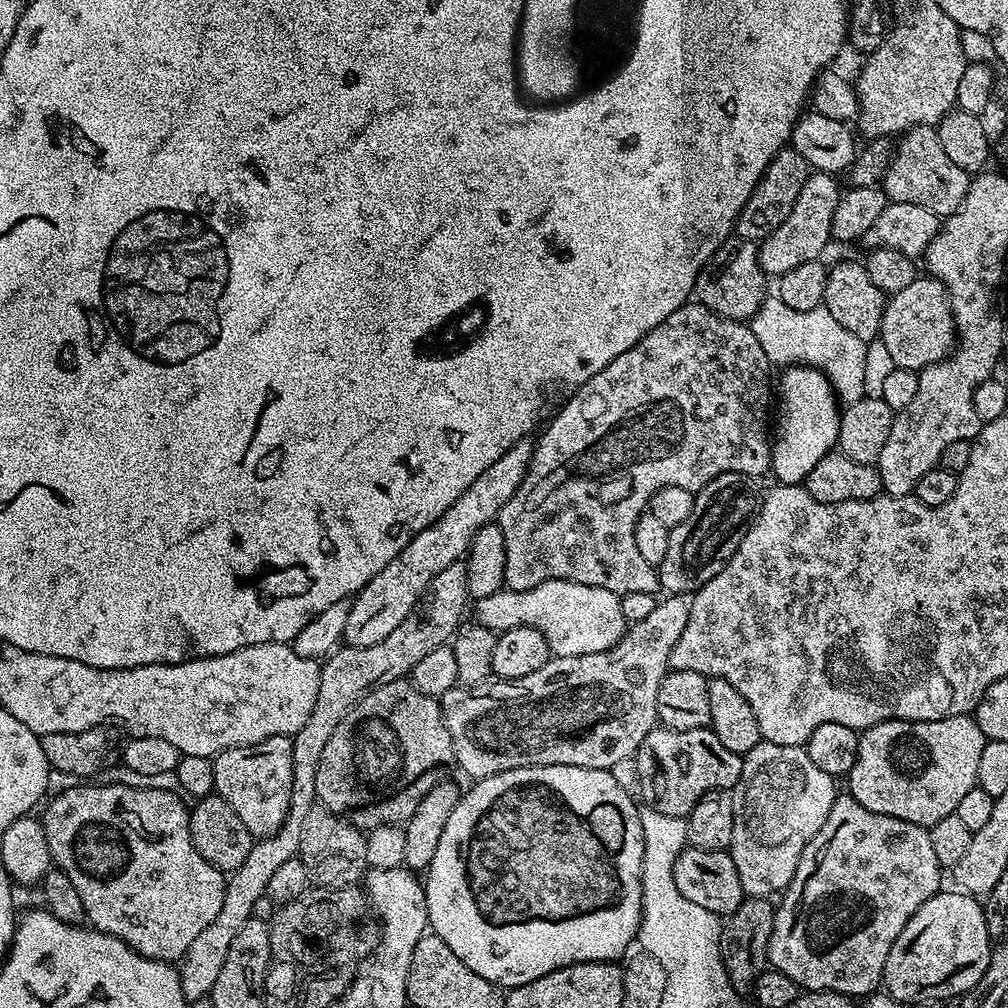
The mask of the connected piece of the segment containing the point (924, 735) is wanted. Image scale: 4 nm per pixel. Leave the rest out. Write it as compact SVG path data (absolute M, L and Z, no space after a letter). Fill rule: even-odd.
M971 715L966 716L947 716L941 720L887 720L881 724L875 724L869 728L863 729L859 733L860 741L858 742L858 758L854 758L854 766L848 771L846 777L847 795L858 802L858 806L866 806L866 810L874 810L874 814L886 814L890 818L902 818L902 822L914 822L918 826L930 829L942 818L955 813L958 802L972 788L977 787L976 779L978 778L978 761L980 761L982 750L986 743L982 730L978 730L975 719Z

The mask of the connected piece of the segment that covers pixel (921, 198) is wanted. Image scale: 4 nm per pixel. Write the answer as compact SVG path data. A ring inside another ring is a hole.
M920 124L910 128L899 137L892 153L892 164L886 170L882 185L891 203L910 202L914 206L922 206L934 215L946 218L962 206L968 193L970 174L954 162L942 150L942 142L938 138L936 128Z

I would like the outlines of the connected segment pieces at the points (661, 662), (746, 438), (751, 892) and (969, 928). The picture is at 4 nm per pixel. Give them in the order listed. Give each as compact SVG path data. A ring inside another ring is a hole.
M674 592L665 595L654 606L646 618L636 623L629 623L626 631L621 635L620 641L610 650L602 650L594 654L582 654L581 656L552 656L545 664L538 666L534 674L526 674L517 680L502 680L499 678L489 678L484 683L476 684L472 687L455 686L446 690L444 696L439 697L440 713L444 716L446 730L450 730L450 742L454 746L456 764L466 775L471 778L483 778L493 776L506 770L515 768L541 768L542 766L582 766L583 768L607 768L611 770L614 765L623 760L631 760L640 749L640 743L650 734L653 728L657 727L656 711L658 710L658 686L662 678L670 671L668 659L678 642L682 638L682 630L686 630L686 622L690 622L690 606L692 605L693 593Z
M695 302L683 304L681 308L674 310L674 314L666 318L666 322L654 326L654 330L650 330L646 338L630 346L626 354L618 354L618 358L614 358L610 366L598 370L598 374L594 374L590 382L583 384L569 400L564 401L555 415L547 421L546 427L539 433L540 441L537 439L532 449L532 464L528 467L528 476L522 478L522 486L518 486L514 498L510 498L510 502L502 506L498 523L502 538L506 538L504 588L510 592L525 592L547 580L569 580L582 582L582 586L602 586L619 597L633 593L656 596L661 591L660 573L650 562L643 560L638 546L634 546L634 526L640 513L647 509L652 495L666 486L687 482L701 489L714 478L718 478L718 474L737 472L749 478L757 478L756 476L771 469L768 371L770 365L766 350L762 350L762 345L758 343L758 338L754 338L747 323L727 320L725 316L720 316Z
M765 740L754 746L754 750L743 753L742 759L742 774L735 788L731 789L734 834L726 851L732 857L734 870L738 870L738 879L742 881L745 897L772 898L787 888L790 878L794 878L794 870L798 870L798 858L802 858L806 842L810 842L810 838L814 838L814 834L822 830L822 822L826 822L830 806L834 806L838 795L837 781L826 774L826 770L818 770L818 766L810 762L810 754L804 746L778 746Z
M941 890L931 896L912 915L910 922L906 922L902 934L898 934L884 967L882 984L889 996L902 1002L918 1002L924 1006L927 1005L927 1000L948 1000L951 996L963 996L980 981L982 974L986 974L994 944L986 930L986 918L981 901L963 890L955 891Z

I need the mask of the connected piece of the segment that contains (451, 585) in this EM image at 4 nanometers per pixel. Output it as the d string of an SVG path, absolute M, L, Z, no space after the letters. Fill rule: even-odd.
M457 562L446 566L446 570L441 570L439 574L434 574L434 578L430 578L430 586L416 603L416 609L402 622L402 626L397 626L387 638L382 638L382 642L365 648L337 647L320 664L320 685L314 710L310 710L310 718L306 718L303 726L291 737L292 802L288 805L288 814L277 832L257 839L250 854L246 854L243 859L242 866L230 873L224 886L222 910L218 910L218 918L214 918L214 922L210 922L210 926L206 926L206 930L202 930L202 934L198 934L194 942L190 942L190 950L178 968L185 1000L202 1000L211 993L214 981L218 979L222 965L226 962L230 942L234 942L234 934L238 934L238 930L242 930L242 926L246 926L246 922L252 919L254 902L266 895L274 870L278 870L282 862L293 859L299 853L306 814L317 803L314 786L316 763L318 758L322 758L322 746L326 746L326 742L330 742L330 734L338 730L338 722L346 718L348 711L367 692L371 692L379 684L407 677L426 654L447 645L461 627L464 603L469 603L469 600L466 563Z

